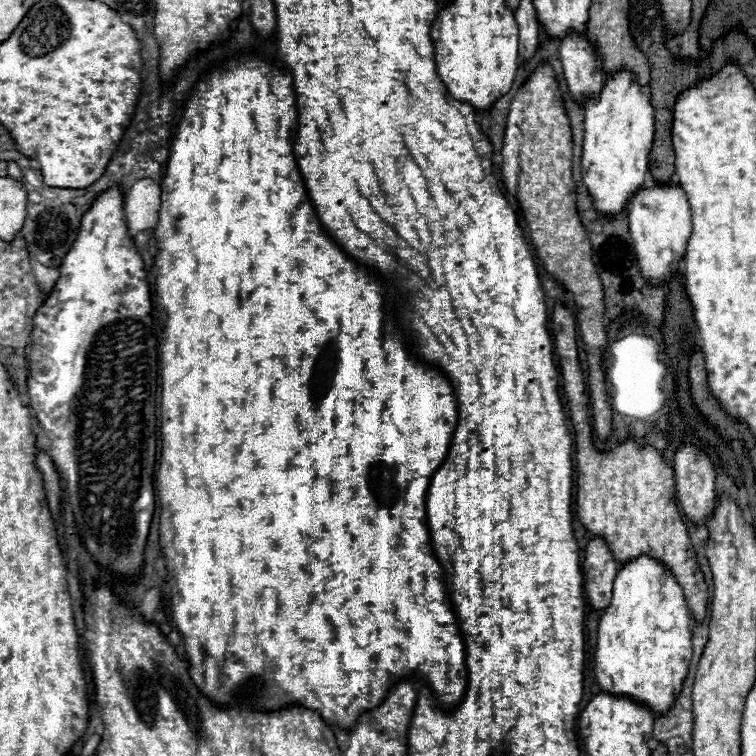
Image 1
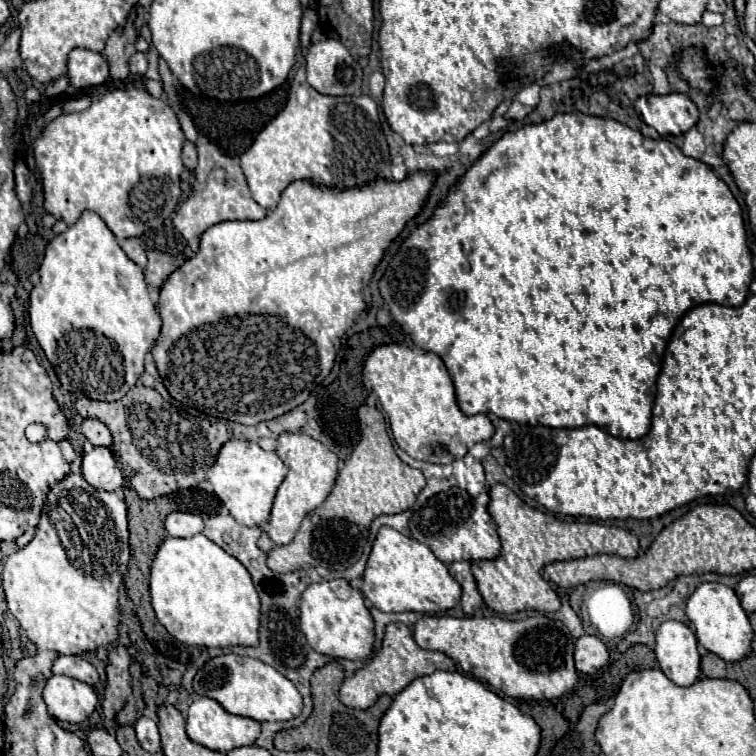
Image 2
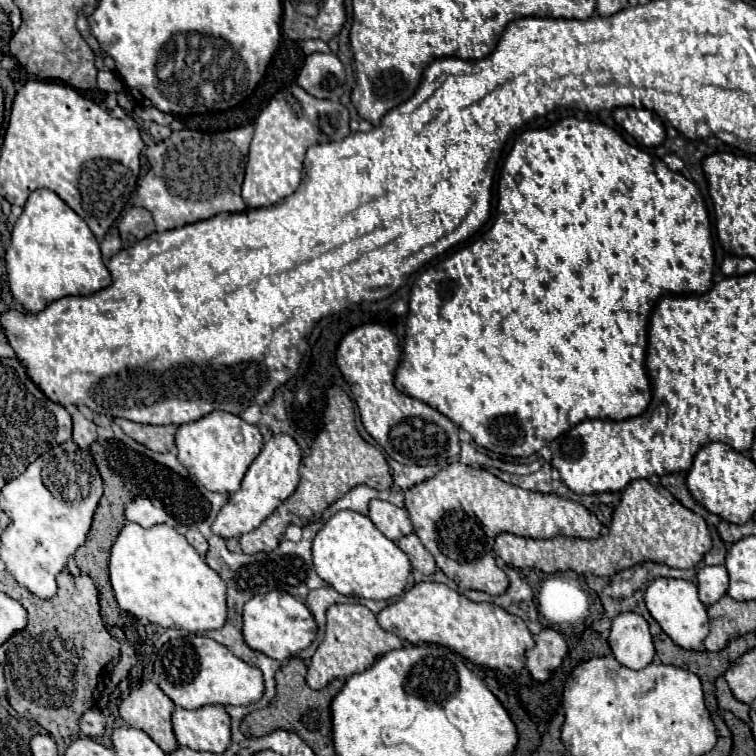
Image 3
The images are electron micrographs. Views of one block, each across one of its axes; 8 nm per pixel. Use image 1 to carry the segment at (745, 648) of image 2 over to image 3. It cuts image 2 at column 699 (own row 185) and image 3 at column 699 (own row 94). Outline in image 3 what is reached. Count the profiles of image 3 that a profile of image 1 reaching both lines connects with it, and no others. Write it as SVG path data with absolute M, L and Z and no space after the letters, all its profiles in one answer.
M658 578L646 588L644 602L652 618L674 640L674 644L686 650L702 648L702 642L708 636L708 614L706 614L706 606L698 600L696 584L686 580L674 580L674 578Z

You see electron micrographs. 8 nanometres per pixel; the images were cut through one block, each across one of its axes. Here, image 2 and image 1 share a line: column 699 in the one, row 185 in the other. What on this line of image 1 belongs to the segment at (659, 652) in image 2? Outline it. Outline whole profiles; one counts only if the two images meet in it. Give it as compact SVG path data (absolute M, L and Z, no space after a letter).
M654 184L650 188L636 190L628 204L628 226L634 238L634 250L638 254L638 264L646 280L666 282L672 272L678 270L680 258L686 252L686 240L692 232L690 204L688 196L678 184Z

